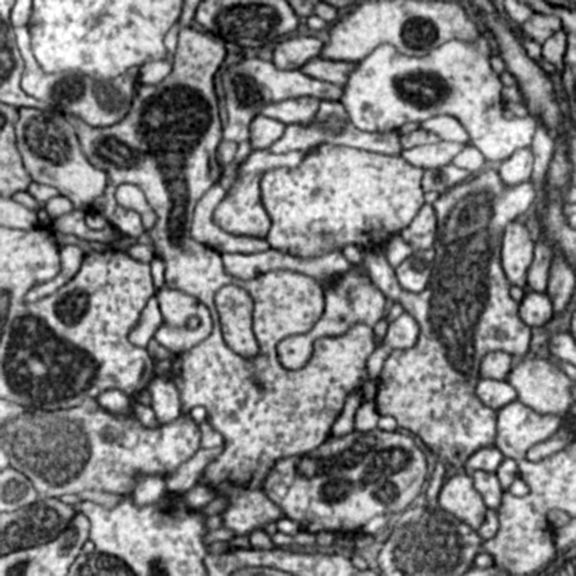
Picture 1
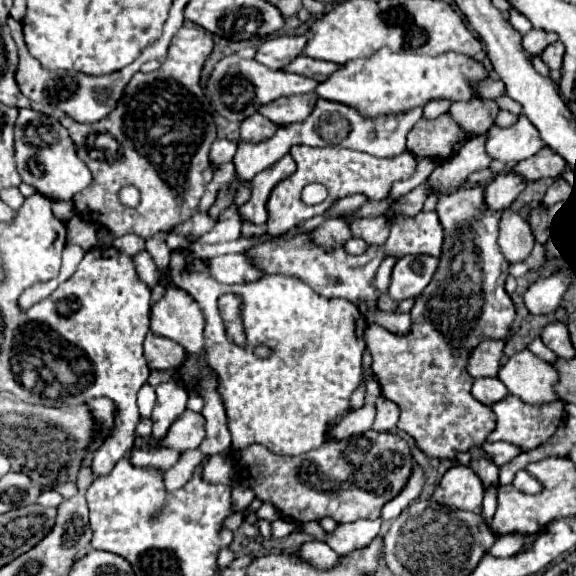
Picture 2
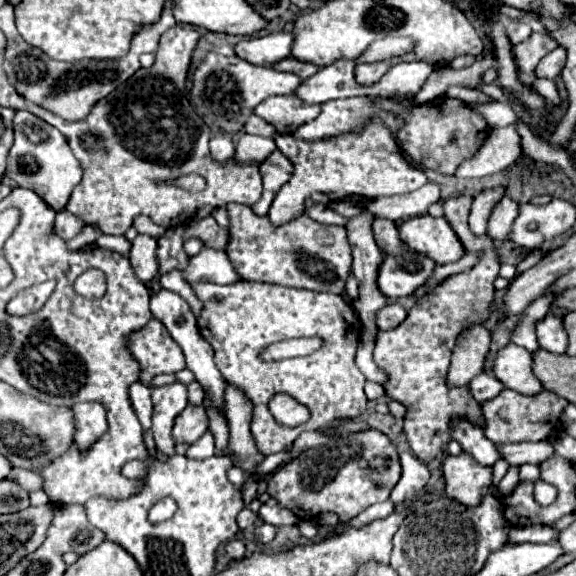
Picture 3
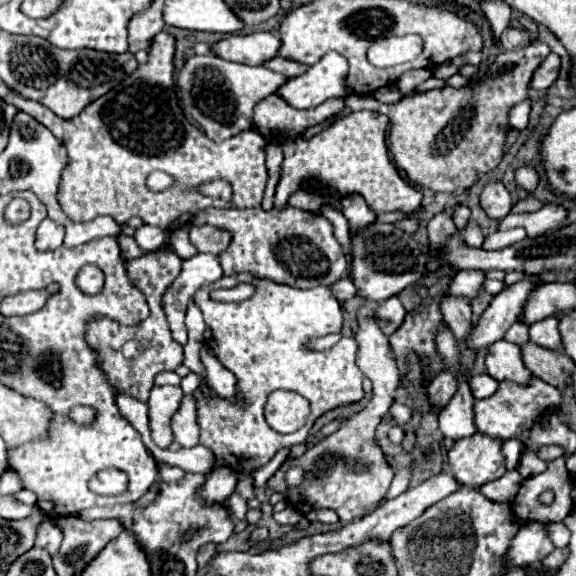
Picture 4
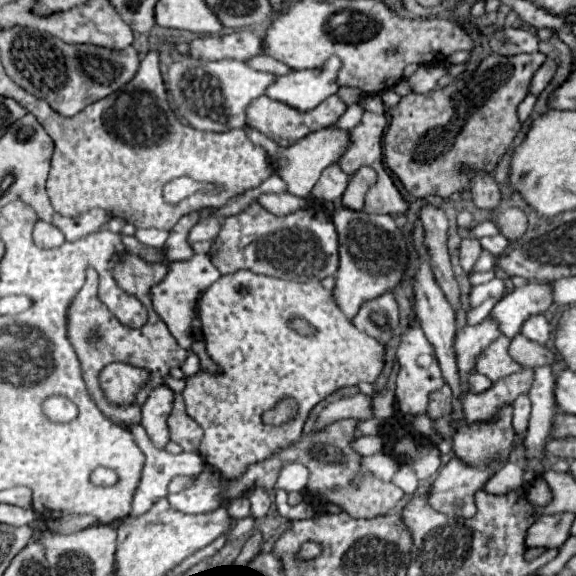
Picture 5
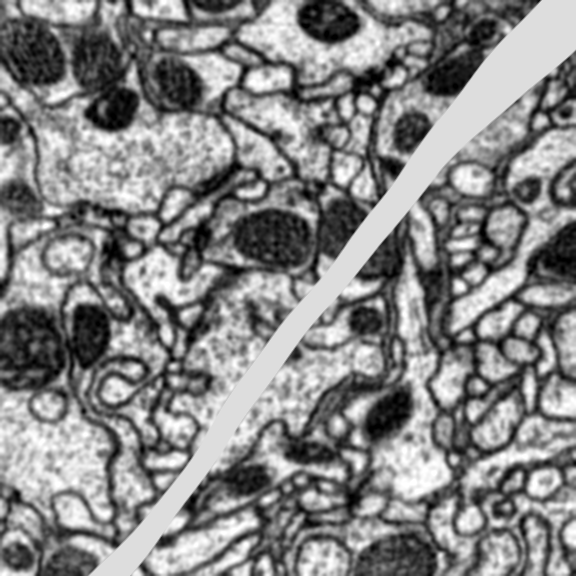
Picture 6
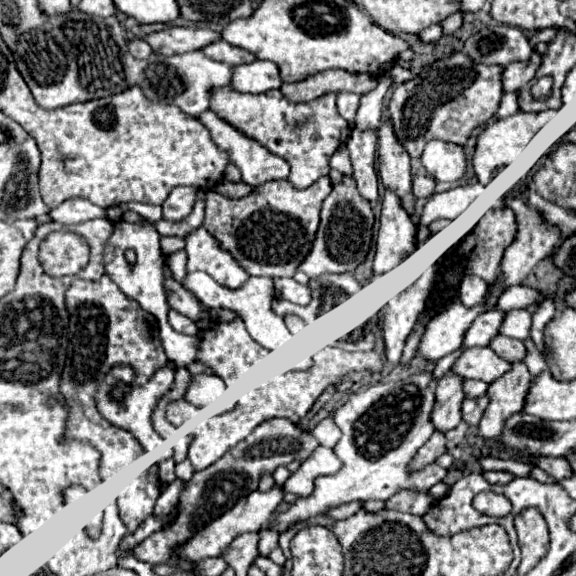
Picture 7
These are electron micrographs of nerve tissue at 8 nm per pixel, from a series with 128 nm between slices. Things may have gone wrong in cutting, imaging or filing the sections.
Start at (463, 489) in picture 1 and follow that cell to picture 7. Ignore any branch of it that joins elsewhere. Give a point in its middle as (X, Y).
(507, 396)

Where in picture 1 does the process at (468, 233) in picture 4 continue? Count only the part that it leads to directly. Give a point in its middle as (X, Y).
(519, 167)

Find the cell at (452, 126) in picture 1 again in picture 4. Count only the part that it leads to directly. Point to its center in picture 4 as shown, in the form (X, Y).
(519, 114)

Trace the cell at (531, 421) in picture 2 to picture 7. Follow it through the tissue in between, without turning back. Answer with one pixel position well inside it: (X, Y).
(473, 410)

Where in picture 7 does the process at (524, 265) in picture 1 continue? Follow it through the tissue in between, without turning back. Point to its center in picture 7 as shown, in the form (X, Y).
(445, 162)

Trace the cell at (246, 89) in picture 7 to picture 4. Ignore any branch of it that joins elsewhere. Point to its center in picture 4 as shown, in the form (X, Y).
(328, 79)

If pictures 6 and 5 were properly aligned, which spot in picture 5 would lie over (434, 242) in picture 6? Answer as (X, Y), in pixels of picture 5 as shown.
(426, 236)

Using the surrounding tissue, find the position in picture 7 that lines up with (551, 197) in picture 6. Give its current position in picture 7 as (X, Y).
(545, 194)

